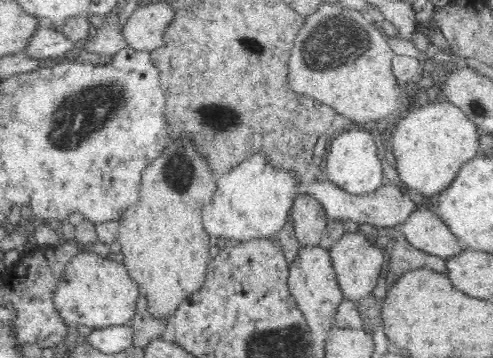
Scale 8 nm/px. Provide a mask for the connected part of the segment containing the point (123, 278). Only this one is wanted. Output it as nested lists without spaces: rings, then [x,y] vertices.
[[[79,254],[68,262],[64,277],[56,285],[53,301],[59,315],[68,324],[86,325],[91,329],[126,325],[134,317],[136,300],[140,297],[140,289],[136,289],[136,285],[126,266],[99,254]]]

